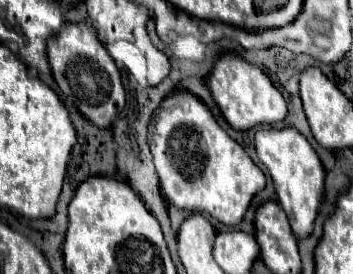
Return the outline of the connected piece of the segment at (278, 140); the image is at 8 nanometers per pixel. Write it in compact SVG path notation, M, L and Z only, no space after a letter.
M294 127L258 131L254 145L256 145L258 159L266 165L266 169L272 175L278 193L278 203L286 211L294 235L298 235L298 239L308 237L314 229L314 219L318 215L324 197L324 167L316 151L304 139L304 135Z

